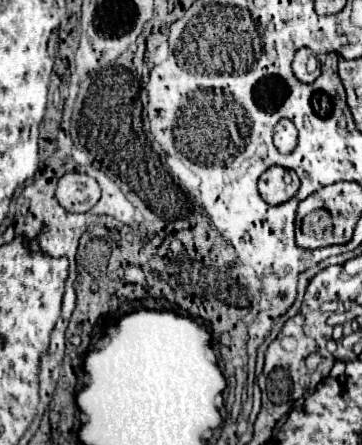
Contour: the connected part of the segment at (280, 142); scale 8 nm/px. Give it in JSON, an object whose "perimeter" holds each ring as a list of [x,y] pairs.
{"perimeter":[[[280,120],[274,128],[274,146],[282,154],[290,154],[290,152],[294,152],[296,144],[298,144],[296,126],[290,120]]]}

